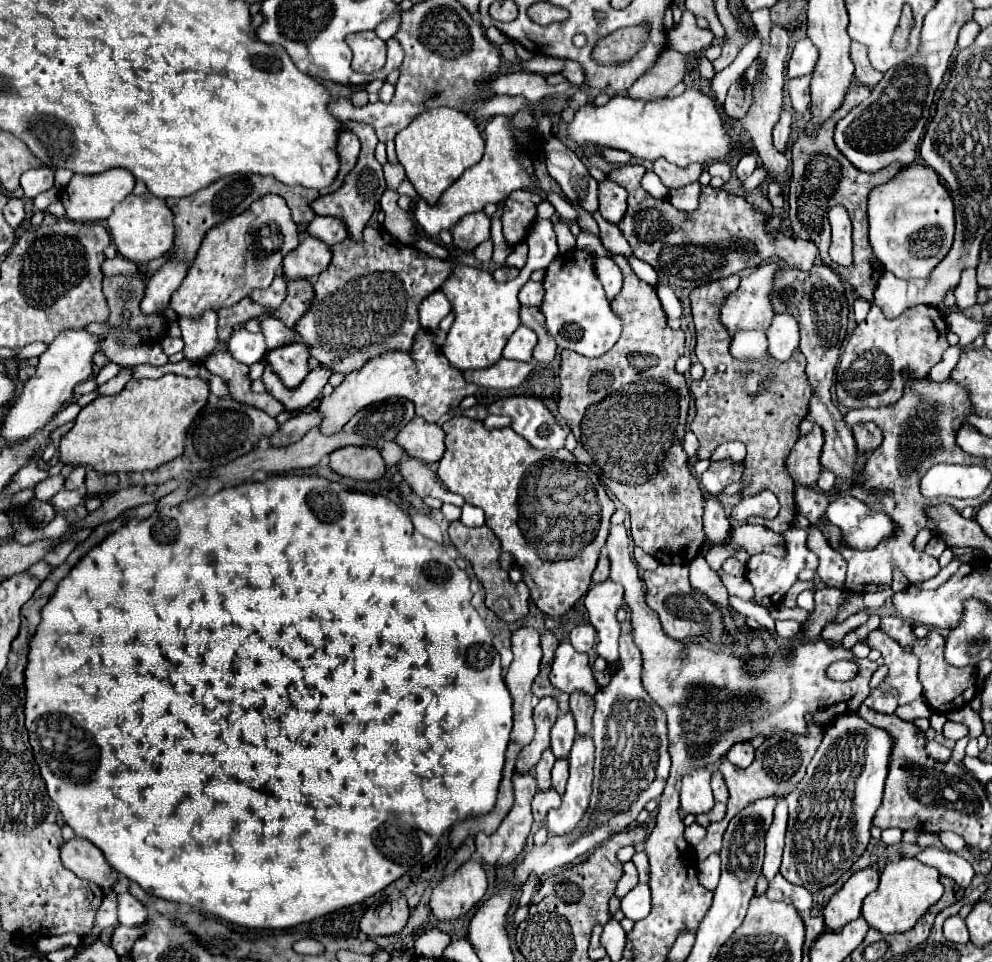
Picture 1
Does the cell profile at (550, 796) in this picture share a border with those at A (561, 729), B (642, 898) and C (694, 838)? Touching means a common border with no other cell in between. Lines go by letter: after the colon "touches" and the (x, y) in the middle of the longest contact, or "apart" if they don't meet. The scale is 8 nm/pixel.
A: apart
B: apart
C: apart

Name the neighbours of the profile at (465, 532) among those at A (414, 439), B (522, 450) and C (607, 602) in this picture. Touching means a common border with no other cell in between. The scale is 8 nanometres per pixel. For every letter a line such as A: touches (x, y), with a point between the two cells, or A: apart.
A: apart
B: touches (495, 535)
C: apart

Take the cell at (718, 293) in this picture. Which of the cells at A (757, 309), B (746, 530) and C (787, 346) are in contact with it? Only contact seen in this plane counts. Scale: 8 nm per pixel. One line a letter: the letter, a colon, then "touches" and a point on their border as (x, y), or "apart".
A: touches (721, 309)
B: touches (771, 529)
C: touches (782, 360)

